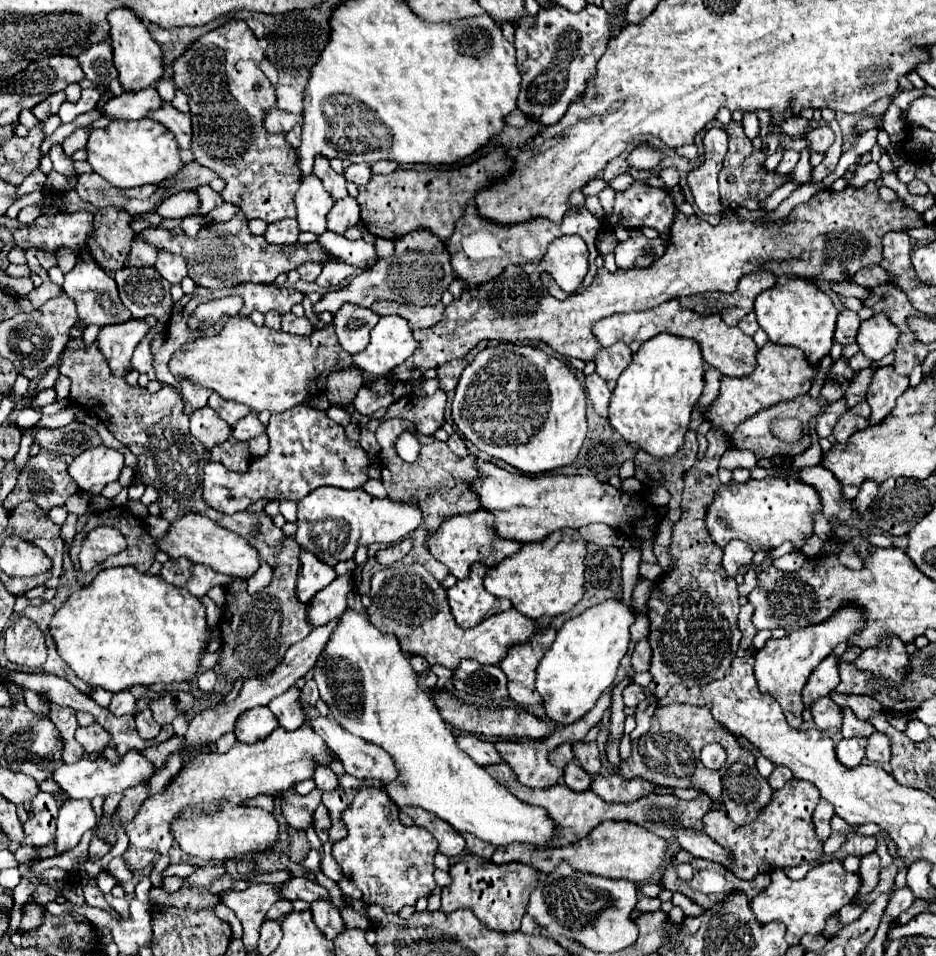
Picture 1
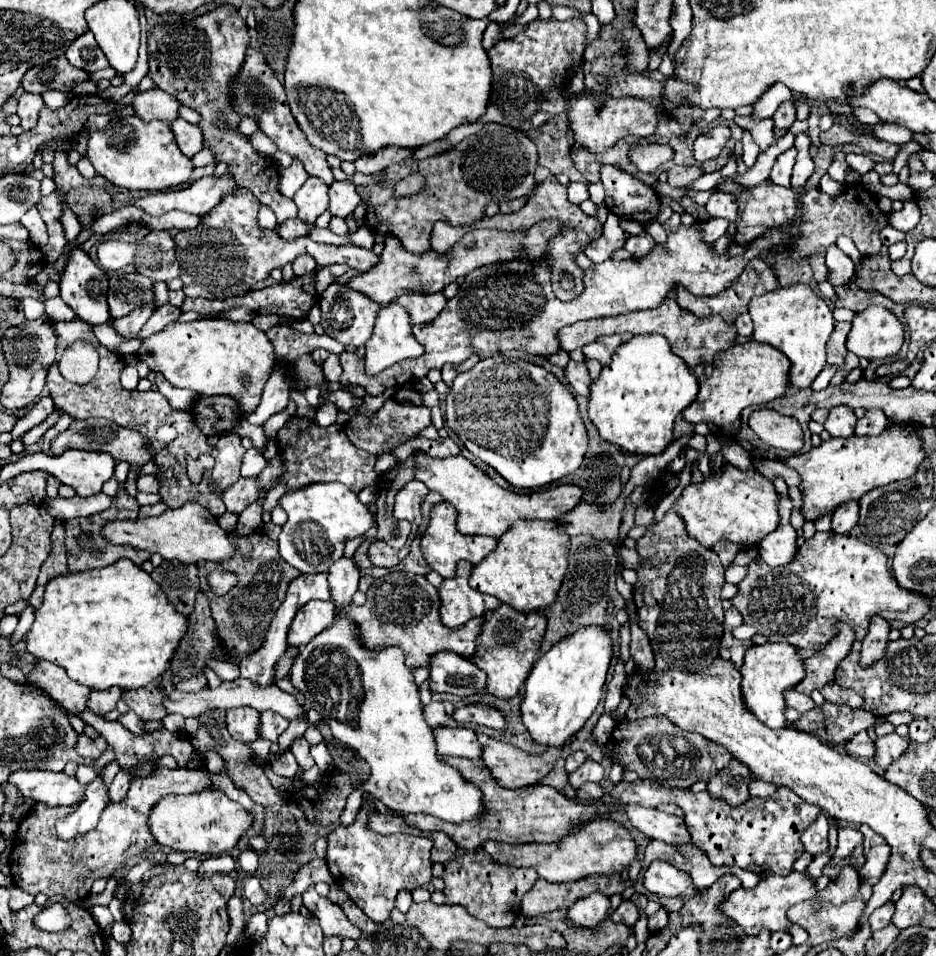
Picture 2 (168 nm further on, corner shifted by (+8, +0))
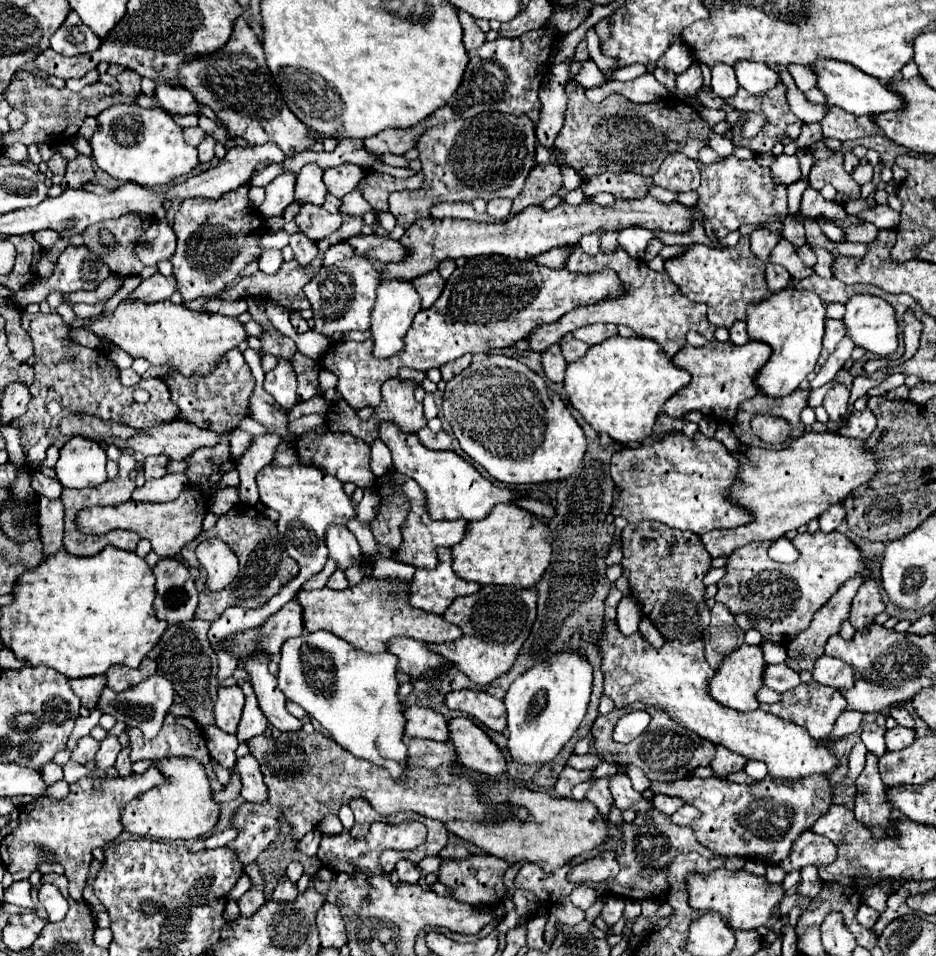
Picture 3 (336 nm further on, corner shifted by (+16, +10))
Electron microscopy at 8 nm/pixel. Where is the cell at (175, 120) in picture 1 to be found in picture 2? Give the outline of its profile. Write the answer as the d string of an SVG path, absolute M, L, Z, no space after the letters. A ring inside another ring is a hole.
M178 118L178 122L172 124L172 132L176 134L176 142L178 142L178 148L188 156L192 158L196 152L202 150L202 128L200 126L194 126L194 124L188 124L186 120Z

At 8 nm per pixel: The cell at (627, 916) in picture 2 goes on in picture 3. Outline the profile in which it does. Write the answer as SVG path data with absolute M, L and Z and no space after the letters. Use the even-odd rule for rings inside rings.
M610 894L608 900L606 900L606 904L604 904L604 908L602 908L602 912L600 912L600 916L602 916L602 920L604 920L606 924L614 926L614 924L620 920L622 910L624 910L624 898Z

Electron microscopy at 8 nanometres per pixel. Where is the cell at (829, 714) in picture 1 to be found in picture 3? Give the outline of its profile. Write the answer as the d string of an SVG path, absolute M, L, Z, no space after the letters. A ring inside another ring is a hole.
M768 664L764 670L764 684L776 692L790 692L800 684L798 672L786 668L786 664Z

